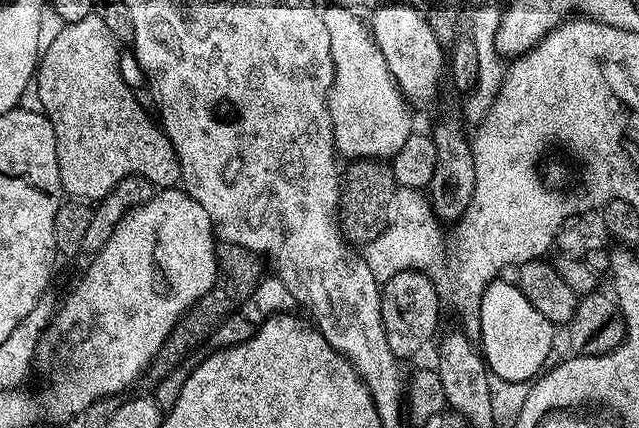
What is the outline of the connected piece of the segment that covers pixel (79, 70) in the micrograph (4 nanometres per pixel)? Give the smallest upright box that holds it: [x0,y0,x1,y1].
[33,16,181,202]

